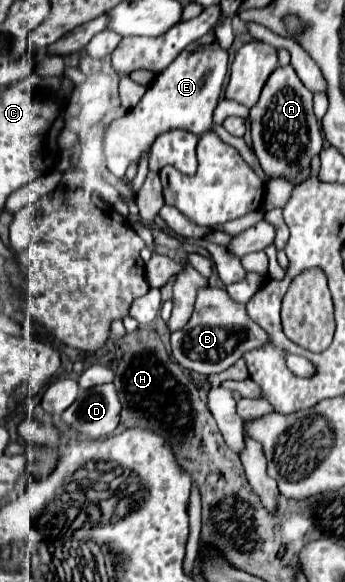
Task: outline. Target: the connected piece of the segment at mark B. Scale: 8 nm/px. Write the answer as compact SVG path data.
M205 286L197 292L195 312L189 324L171 334L171 354L179 366L199 374L219 374L235 364L245 352L267 342L265 330L249 318L247 306L229 298L225 288Z

